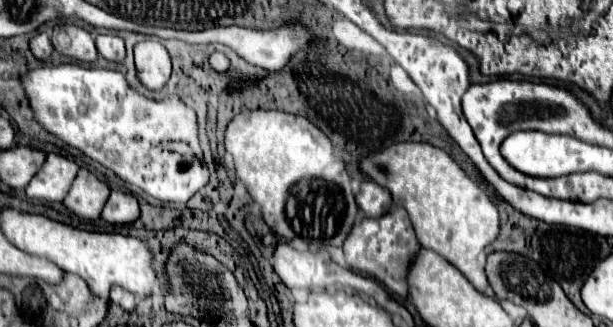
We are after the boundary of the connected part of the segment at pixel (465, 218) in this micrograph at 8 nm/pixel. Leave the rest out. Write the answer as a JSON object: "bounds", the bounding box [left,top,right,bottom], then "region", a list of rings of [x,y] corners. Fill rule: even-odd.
{"bounds":[361,143,501,293],"region":[[[397,143],[379,153],[365,157],[361,161],[361,171],[367,173],[375,183],[389,189],[395,205],[401,205],[407,209],[407,213],[415,225],[417,239],[425,249],[431,249],[431,251],[443,255],[447,261],[451,261],[471,281],[471,285],[477,291],[481,291],[481,293],[487,291],[489,281],[485,275],[483,257],[485,257],[485,249],[499,237],[501,217],[499,217],[497,207],[487,197],[487,193],[483,189],[479,189],[465,175],[465,171],[457,165],[457,161],[453,157],[449,157],[443,149],[433,147],[429,143]]]}

